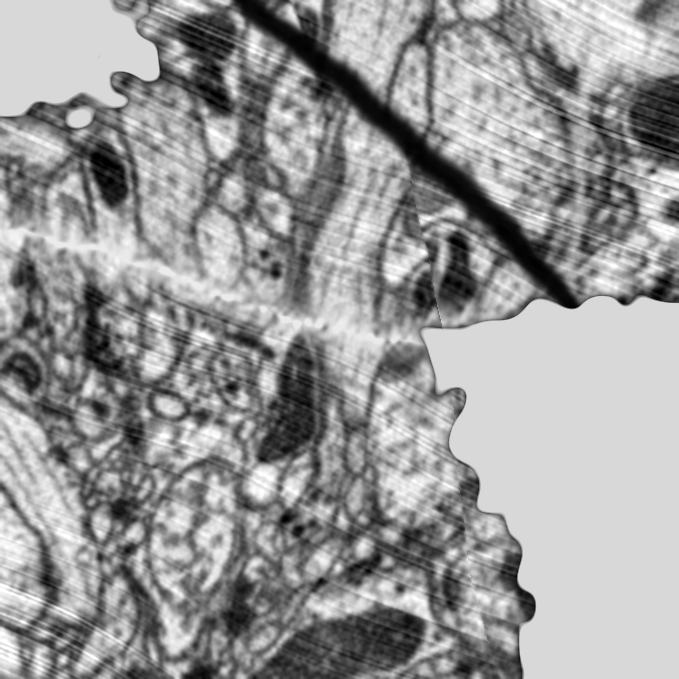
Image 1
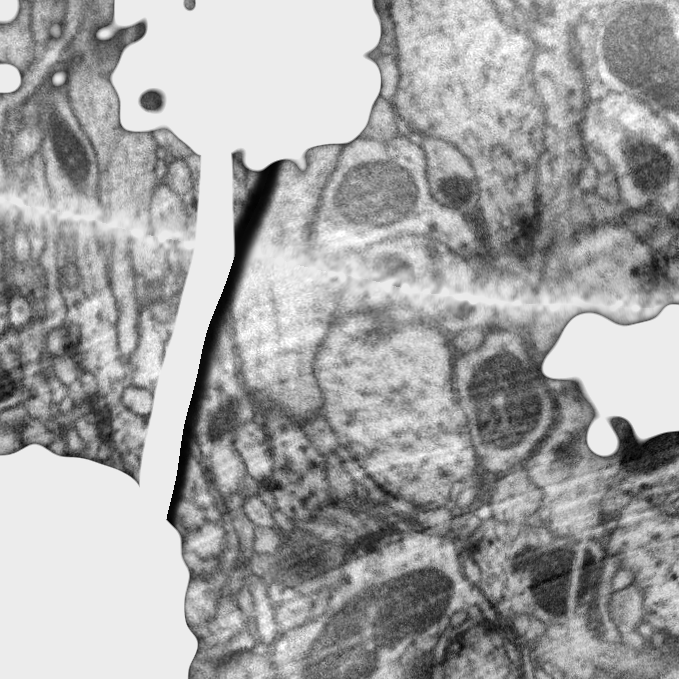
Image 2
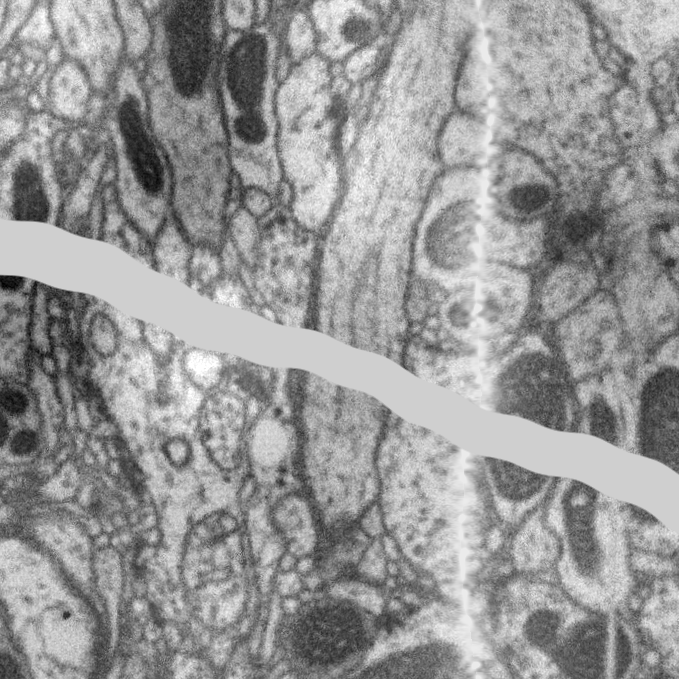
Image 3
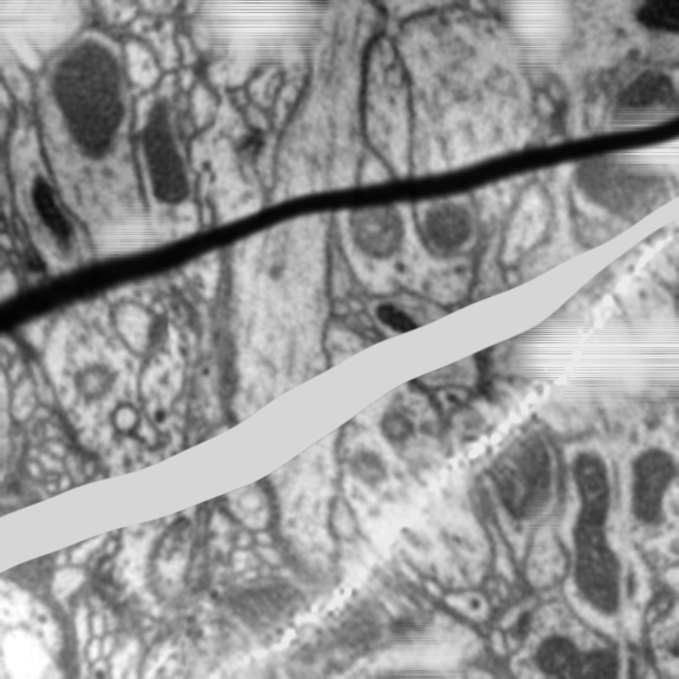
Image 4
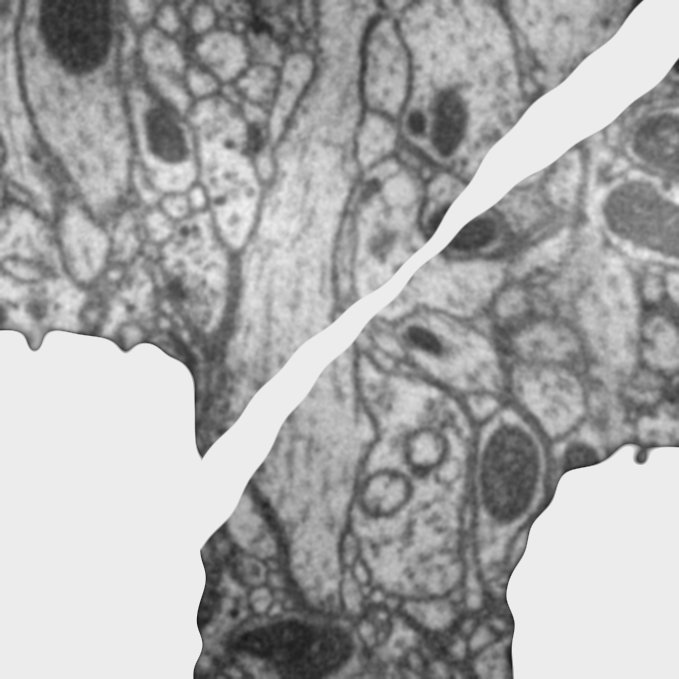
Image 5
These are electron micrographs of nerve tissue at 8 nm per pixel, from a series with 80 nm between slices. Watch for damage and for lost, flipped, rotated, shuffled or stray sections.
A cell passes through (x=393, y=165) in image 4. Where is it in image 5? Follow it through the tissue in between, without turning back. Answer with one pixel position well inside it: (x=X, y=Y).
(x=387, y=72)

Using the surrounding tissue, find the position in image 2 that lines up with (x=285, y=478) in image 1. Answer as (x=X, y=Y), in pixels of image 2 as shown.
(x=245, y=454)

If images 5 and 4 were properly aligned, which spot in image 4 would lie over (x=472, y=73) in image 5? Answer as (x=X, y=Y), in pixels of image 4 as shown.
(x=479, y=96)

